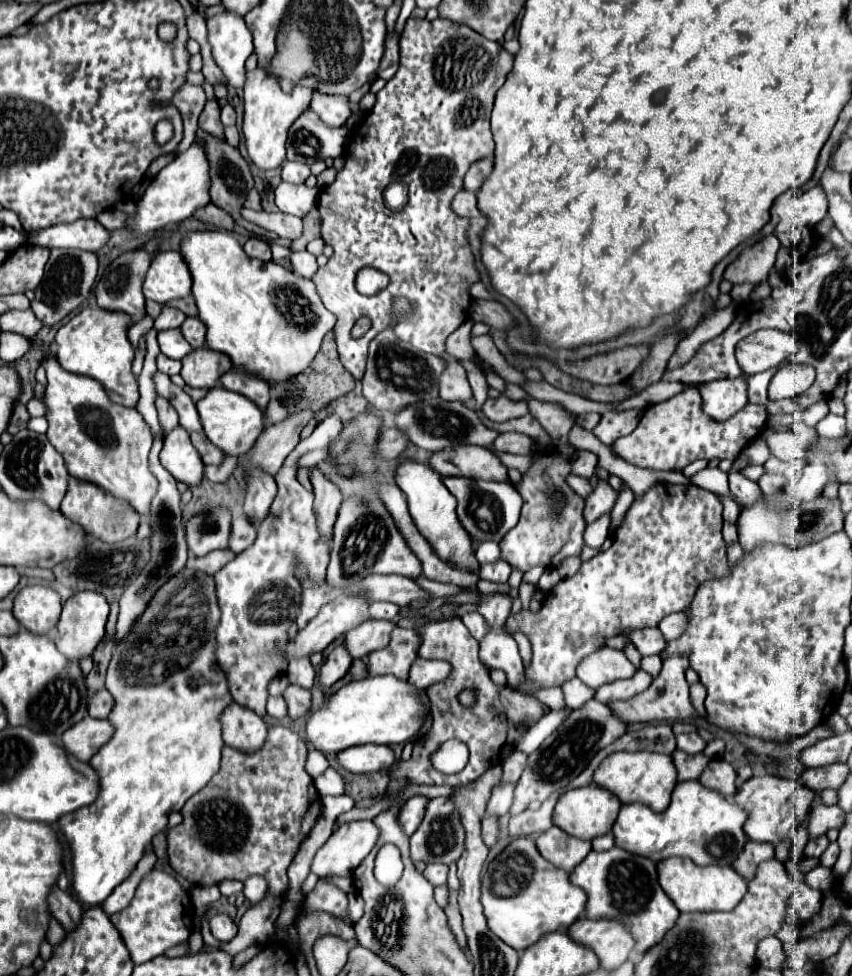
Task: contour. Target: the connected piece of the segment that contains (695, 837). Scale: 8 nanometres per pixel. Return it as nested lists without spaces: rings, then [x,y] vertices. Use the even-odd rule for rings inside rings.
[[[684,781],[676,783],[672,801],[662,813],[654,813],[644,803],[622,805],[612,833],[620,849],[628,849],[630,853],[644,855],[652,861],[690,857],[696,865],[732,865],[748,841],[744,823],[746,811],[732,799],[700,785],[700,781]]]

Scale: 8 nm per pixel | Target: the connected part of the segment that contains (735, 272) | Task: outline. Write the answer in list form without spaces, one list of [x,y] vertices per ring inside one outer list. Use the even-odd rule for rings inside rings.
[[[768,235],[756,245],[744,249],[738,259],[724,271],[724,279],[734,285],[740,283],[762,283],[768,279],[776,263],[776,253],[780,249],[780,241],[776,235]]]

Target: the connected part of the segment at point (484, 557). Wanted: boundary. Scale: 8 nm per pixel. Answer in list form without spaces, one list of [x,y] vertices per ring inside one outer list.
[[[494,541],[482,543],[482,545],[478,547],[478,551],[476,551],[476,559],[478,559],[480,563],[496,563],[496,561],[500,561],[500,557],[502,557],[500,547],[498,547],[498,543],[494,543]]]

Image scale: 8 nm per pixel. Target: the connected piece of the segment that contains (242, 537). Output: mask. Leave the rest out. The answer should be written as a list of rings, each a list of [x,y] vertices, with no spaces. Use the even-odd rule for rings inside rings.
[[[244,515],[232,519],[232,533],[228,541],[228,549],[232,553],[242,553],[246,547],[254,543],[254,539],[256,539],[256,527]]]

